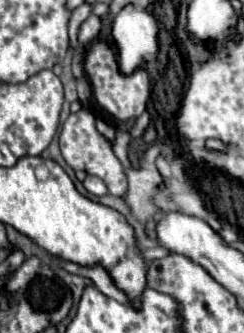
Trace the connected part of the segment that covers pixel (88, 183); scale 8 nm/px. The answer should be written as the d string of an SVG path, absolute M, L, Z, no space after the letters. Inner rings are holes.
M87 175L87 179L83 181L85 189L93 195L107 195L107 189L105 189L105 181L101 181L99 177L93 177L93 175Z

